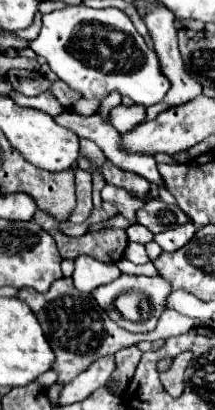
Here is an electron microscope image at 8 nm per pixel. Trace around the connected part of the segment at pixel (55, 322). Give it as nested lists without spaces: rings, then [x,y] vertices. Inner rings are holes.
[[[63,277],[59,281],[55,281],[51,285],[51,289],[47,293],[37,293],[35,289],[19,289],[19,299],[25,301],[35,317],[39,319],[45,337],[55,353],[55,363],[53,363],[53,371],[57,371],[59,379],[57,383],[69,383],[73,377],[77,377],[79,373],[83,373],[91,363],[95,363],[101,357],[107,355],[115,355],[119,349],[137,345],[139,341],[157,341],[157,339],[169,339],[173,335],[181,335],[189,329],[193,329],[195,325],[199,325],[197,321],[189,319],[187,315],[181,315],[173,309],[165,309],[163,317],[159,319],[157,327],[149,333],[129,333],[125,329],[121,329],[117,323],[113,323],[109,319],[109,315],[97,305],[97,301],[75,289],[73,279],[71,277]]]

